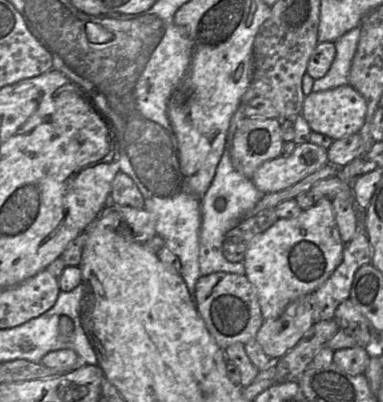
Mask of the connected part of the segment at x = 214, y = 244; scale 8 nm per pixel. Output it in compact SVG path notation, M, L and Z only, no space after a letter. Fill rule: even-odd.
M249 87L241 97L241 102L230 119L225 148L217 165L213 180L204 196L200 199L202 220L199 232L199 270L201 276L207 276L216 272L236 275L245 274L243 262L231 263L224 258L222 244L226 233L243 220L249 218L249 212L252 211L264 196L263 193L257 190L251 180L235 171L231 162L231 146L237 126L245 118L244 109L246 104L256 96L255 91ZM218 197L223 197L226 201L225 208L222 211L217 211L214 207L214 201Z

